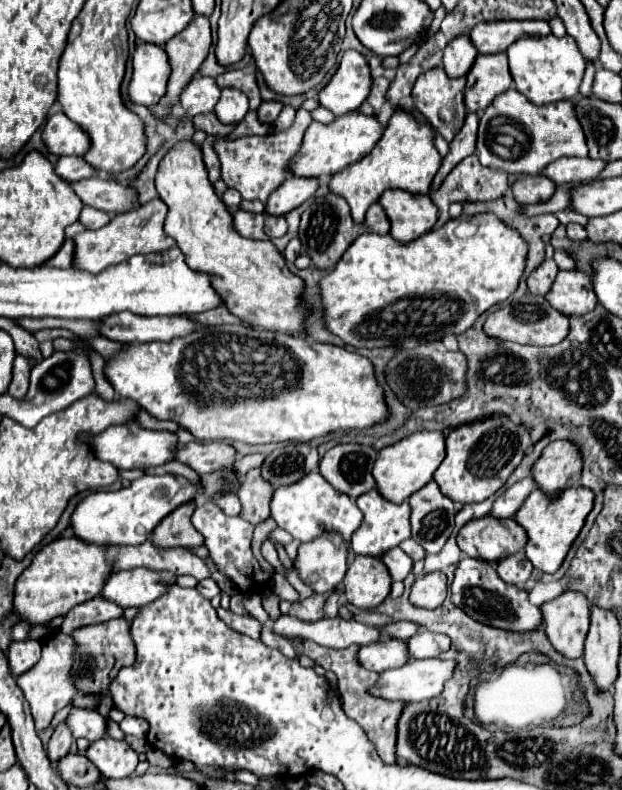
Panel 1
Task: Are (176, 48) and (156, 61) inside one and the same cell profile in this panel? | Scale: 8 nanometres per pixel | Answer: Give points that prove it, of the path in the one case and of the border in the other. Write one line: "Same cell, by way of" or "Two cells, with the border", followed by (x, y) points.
Two cells, with the border (152, 108), (166, 95), (168, 80), (171, 74), (170, 61), (164, 47)

